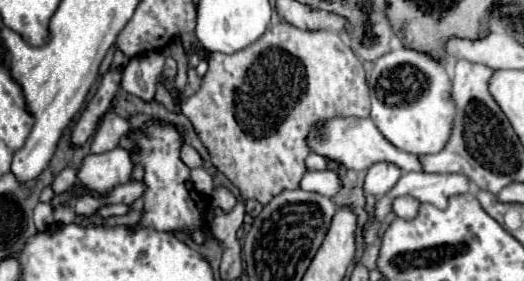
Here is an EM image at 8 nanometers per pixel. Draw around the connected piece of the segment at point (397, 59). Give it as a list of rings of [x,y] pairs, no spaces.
[[[410,47],[394,49],[374,63],[368,87],[372,101],[370,117],[392,145],[414,155],[442,151],[450,139],[456,113],[452,81],[442,61]]]

